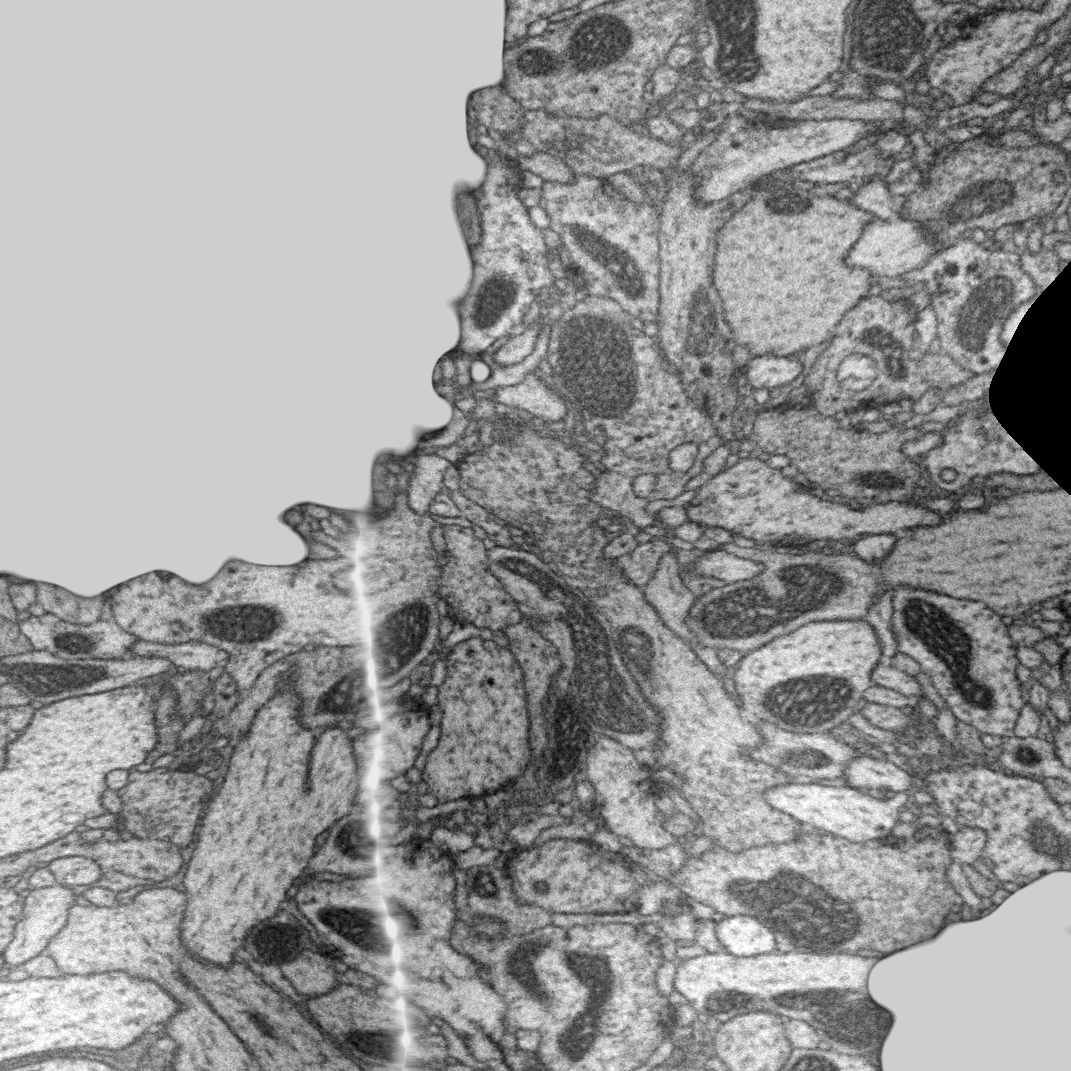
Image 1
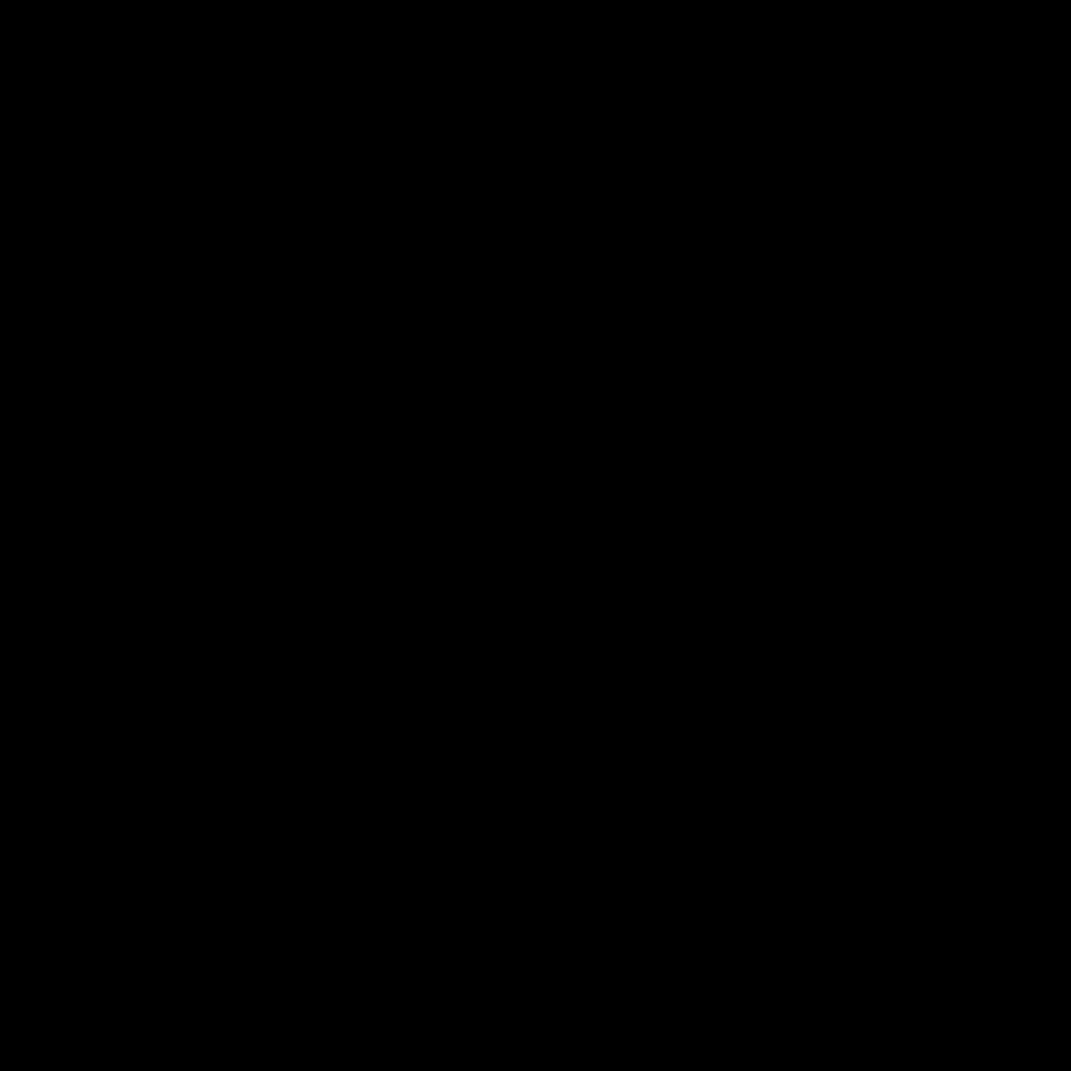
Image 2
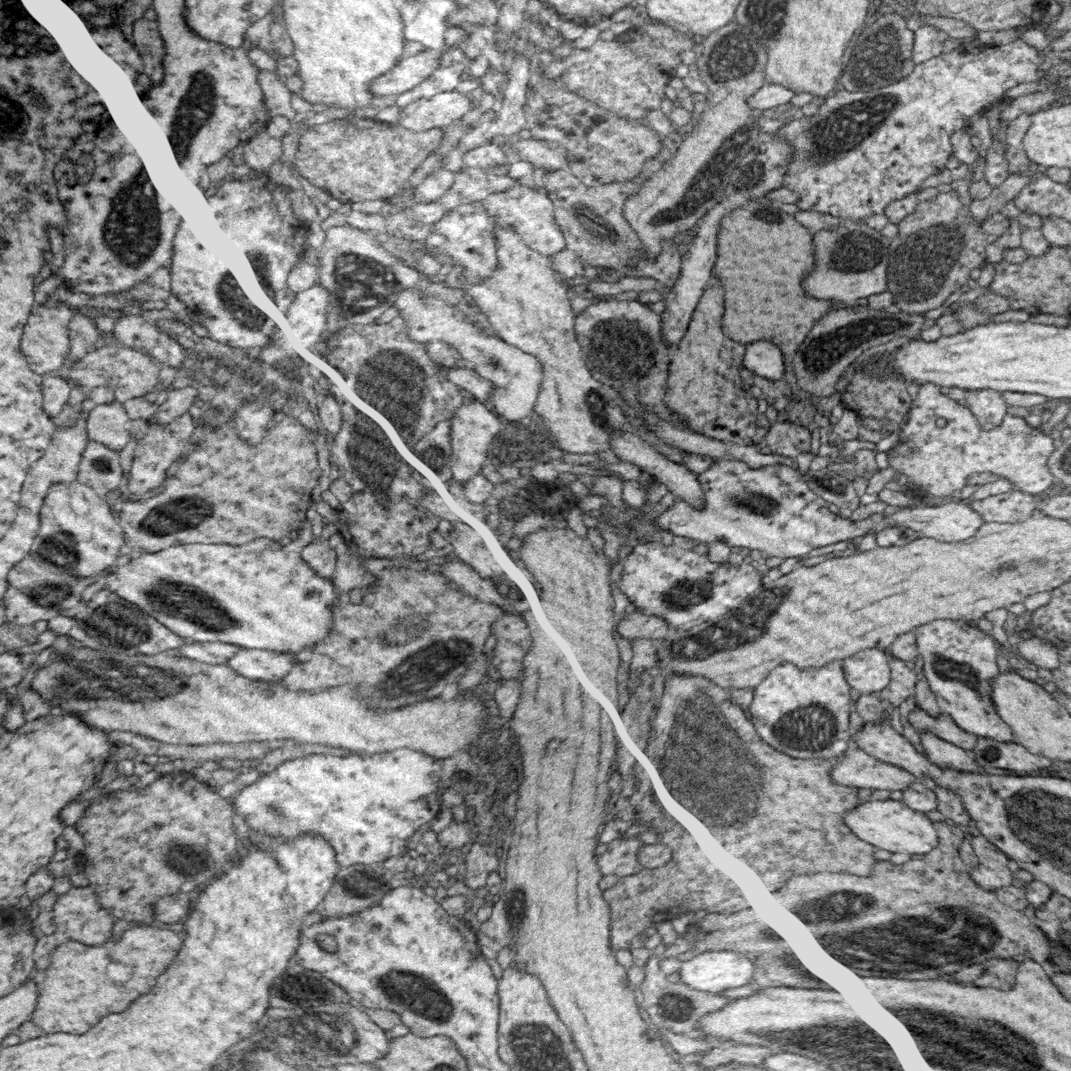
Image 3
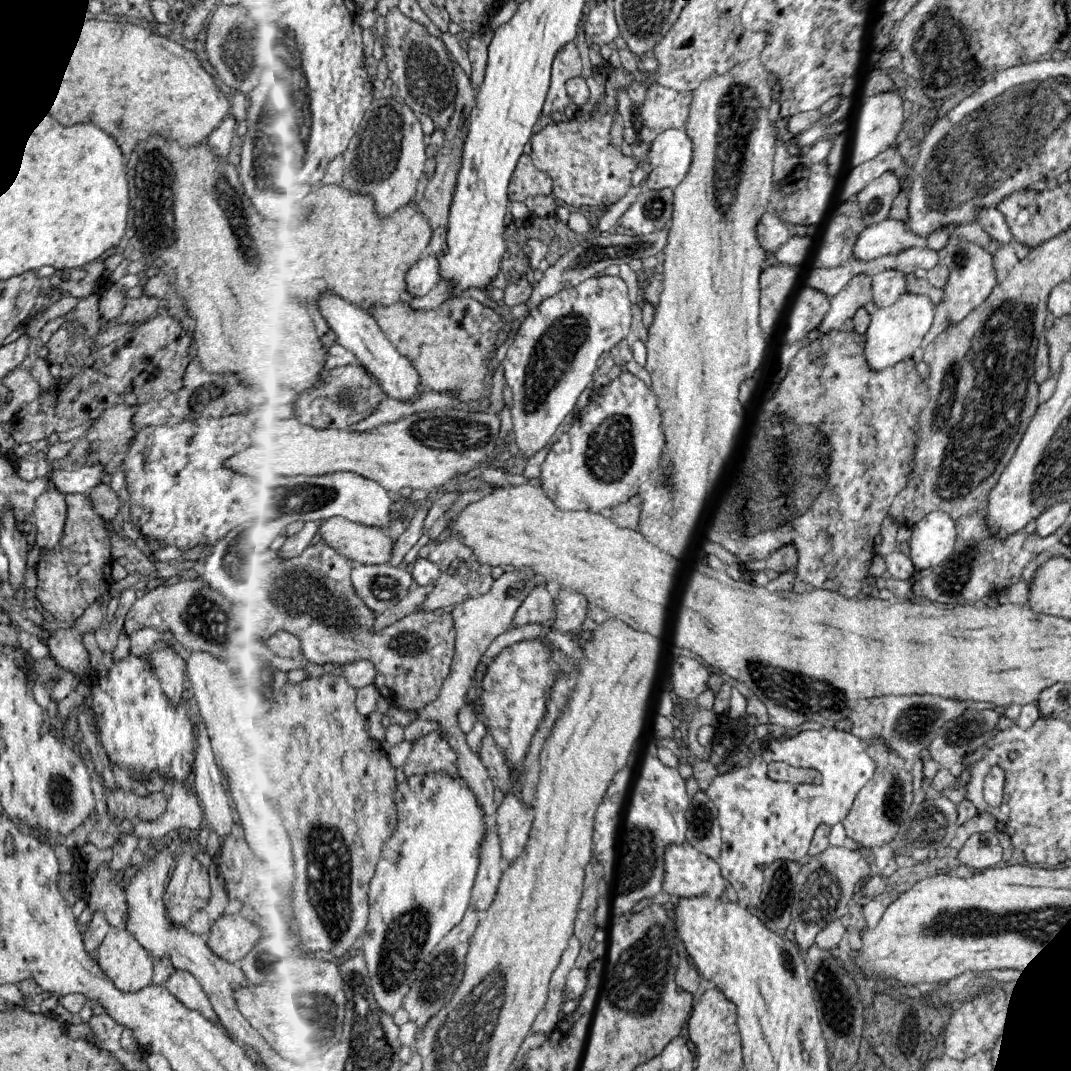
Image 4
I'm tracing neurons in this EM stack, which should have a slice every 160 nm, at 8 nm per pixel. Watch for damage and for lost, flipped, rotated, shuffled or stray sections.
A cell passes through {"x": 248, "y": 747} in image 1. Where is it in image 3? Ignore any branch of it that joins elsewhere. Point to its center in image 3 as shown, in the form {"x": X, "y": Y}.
{"x": 246, "y": 925}

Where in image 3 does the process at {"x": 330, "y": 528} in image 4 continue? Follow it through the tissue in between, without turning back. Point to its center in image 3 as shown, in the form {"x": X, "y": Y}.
{"x": 471, "y": 429}

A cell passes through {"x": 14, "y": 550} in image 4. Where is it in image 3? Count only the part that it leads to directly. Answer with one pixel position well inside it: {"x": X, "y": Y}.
{"x": 413, "y": 70}

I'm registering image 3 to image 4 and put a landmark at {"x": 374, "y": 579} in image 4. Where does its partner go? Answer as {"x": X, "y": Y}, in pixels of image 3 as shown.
{"x": 430, "y": 453}

